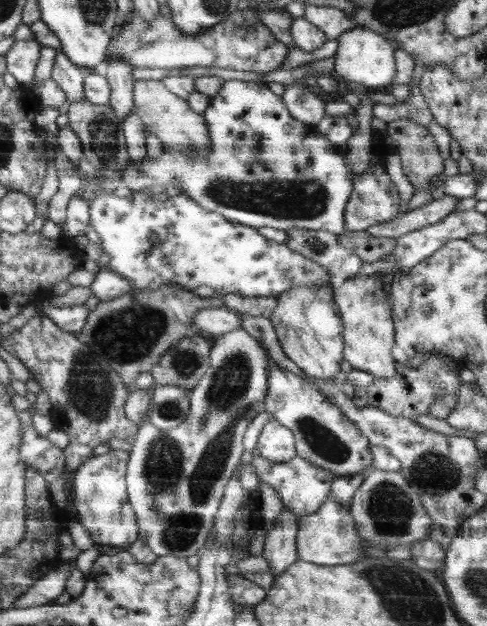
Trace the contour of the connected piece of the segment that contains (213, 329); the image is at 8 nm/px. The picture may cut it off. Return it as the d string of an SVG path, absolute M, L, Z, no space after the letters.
M228 307L205 308L194 315L193 330L206 332L214 337L242 326L240 313Z

